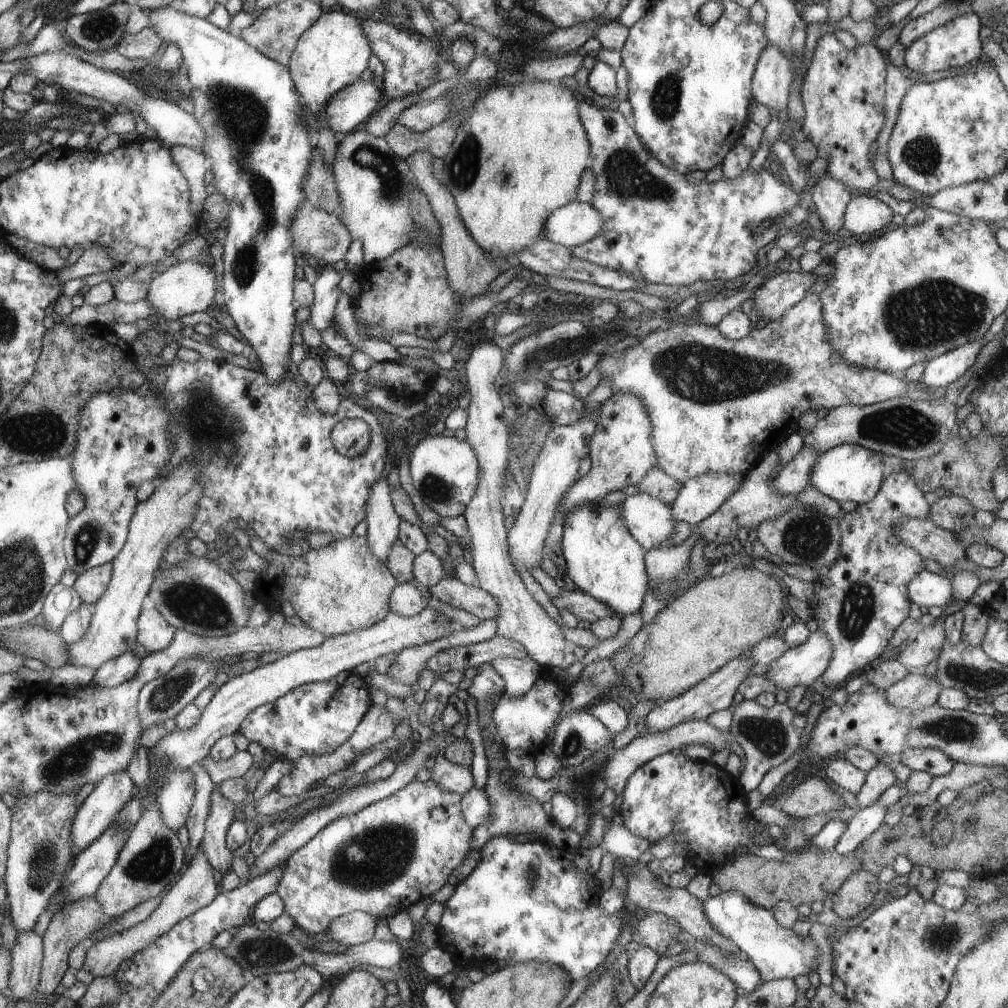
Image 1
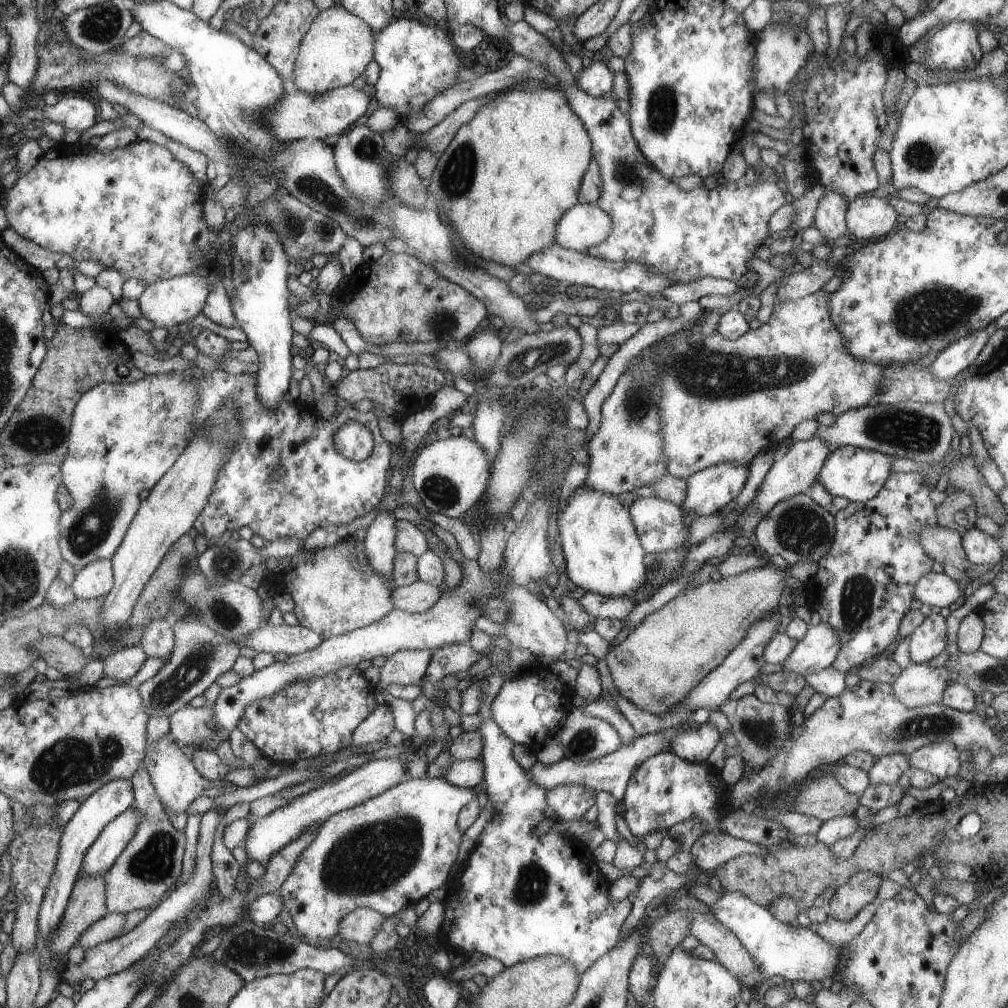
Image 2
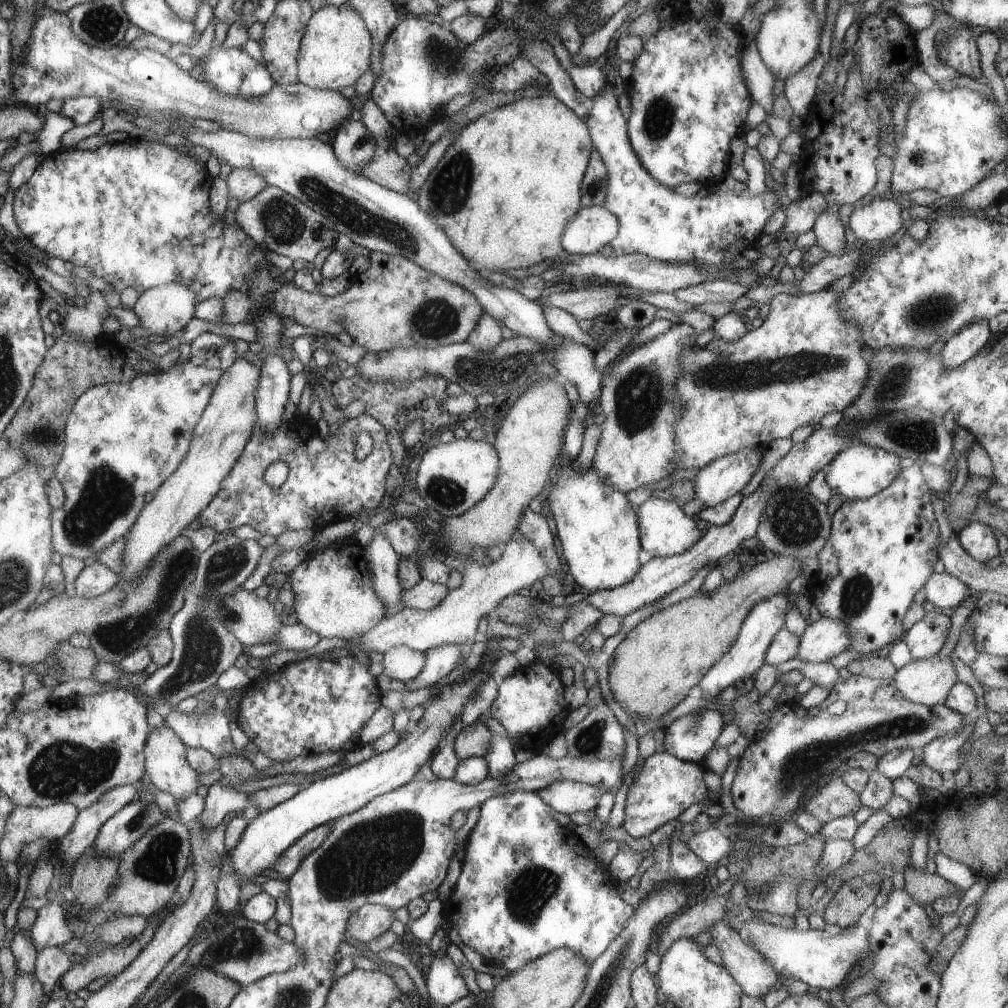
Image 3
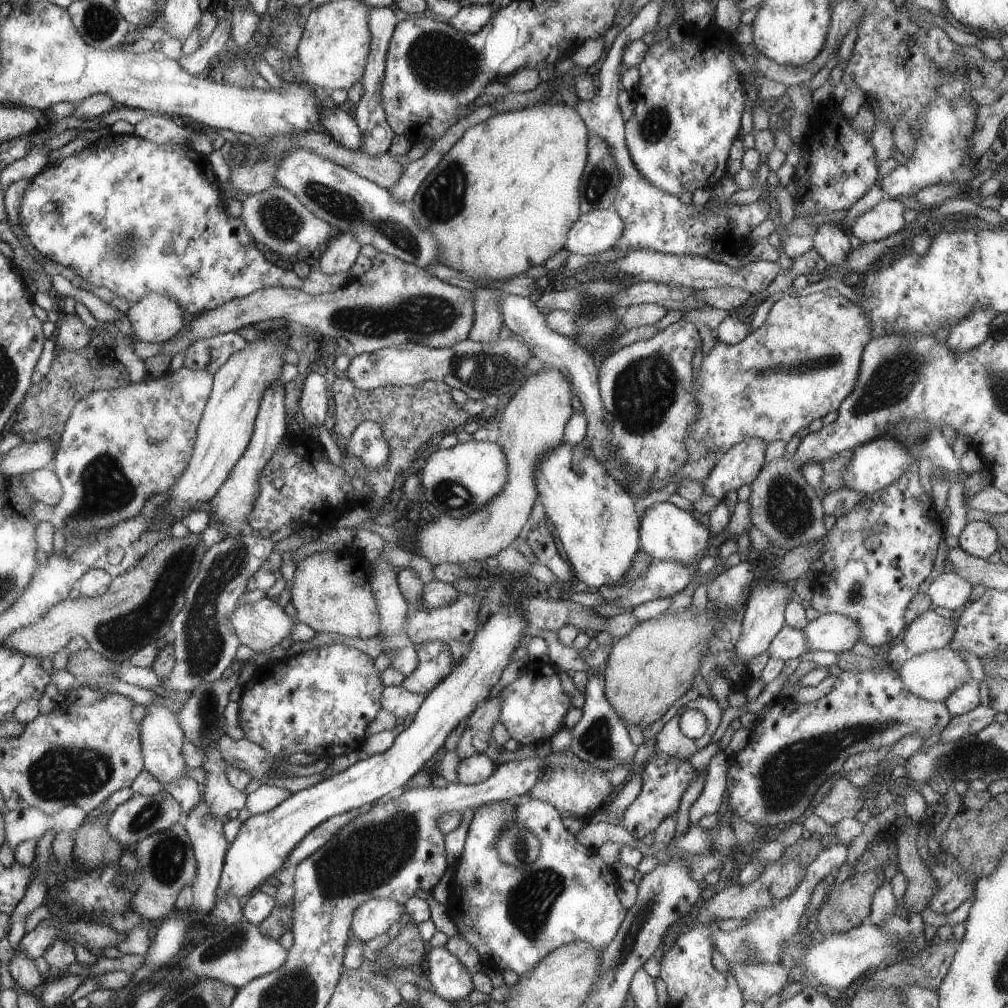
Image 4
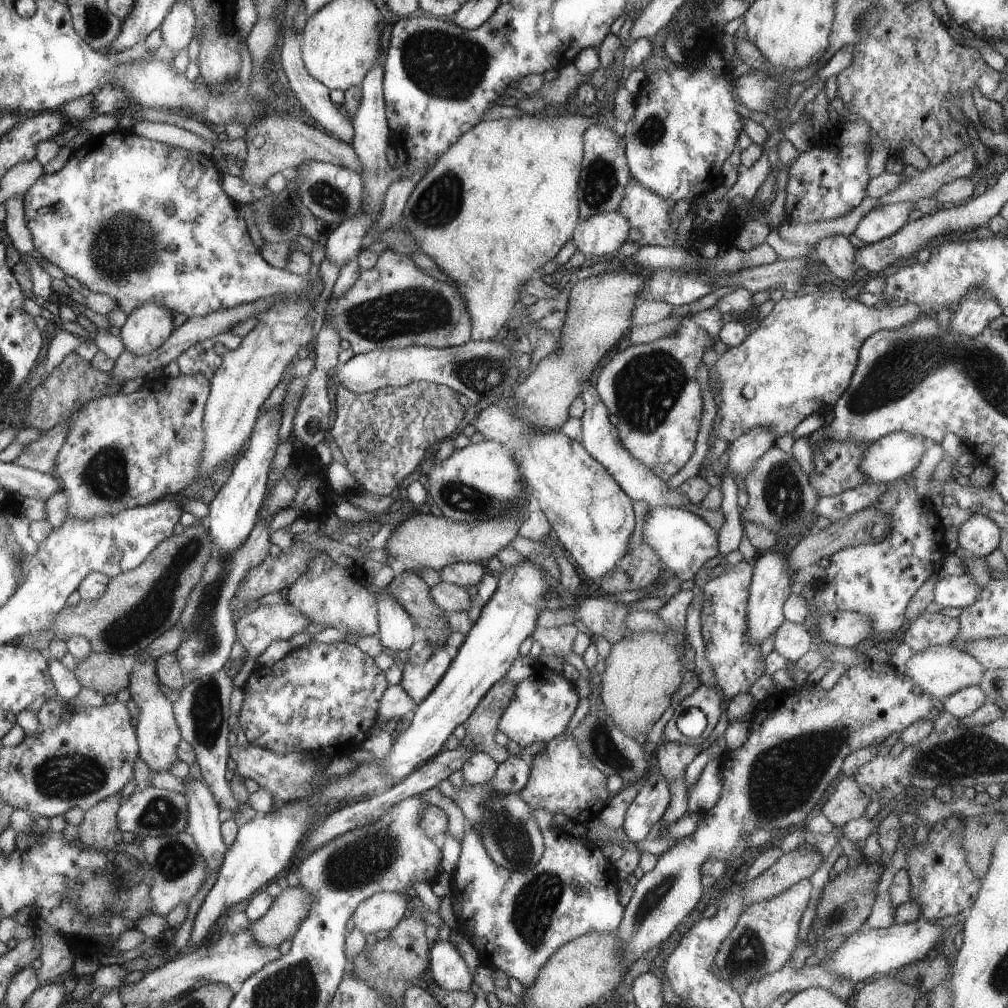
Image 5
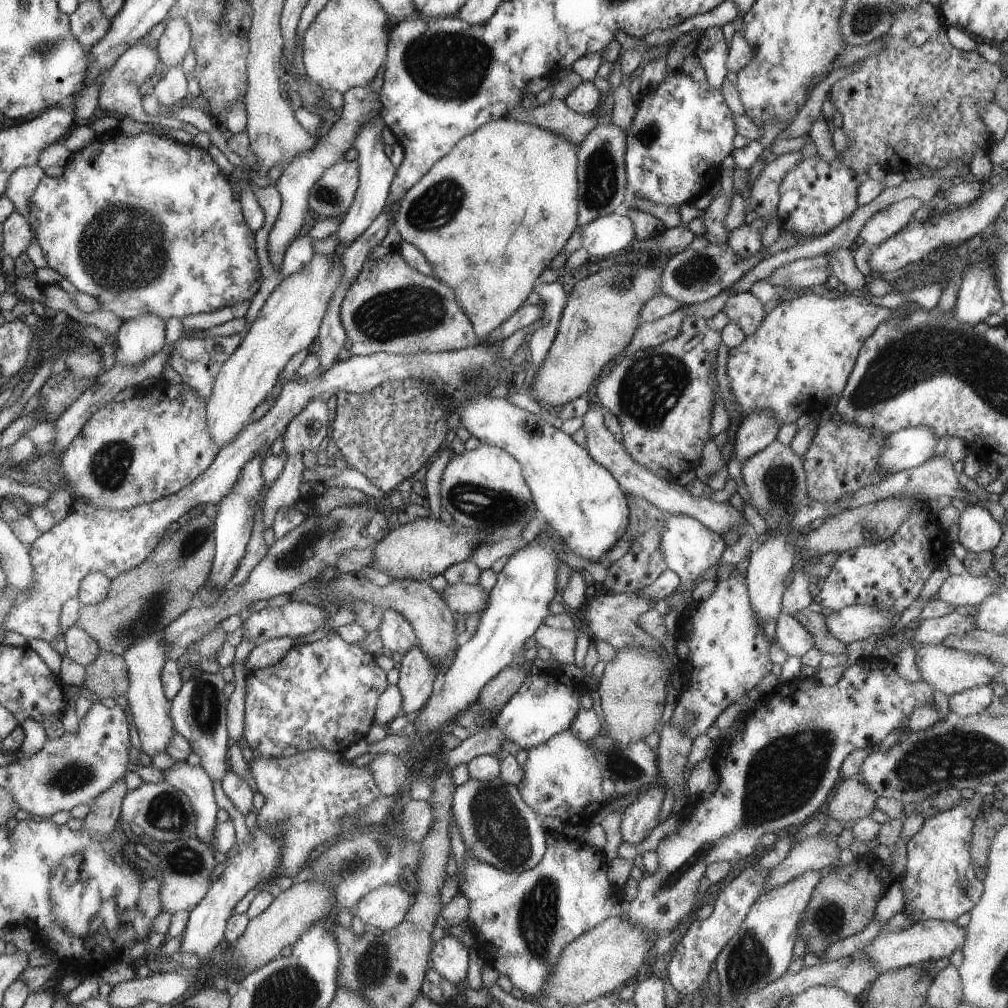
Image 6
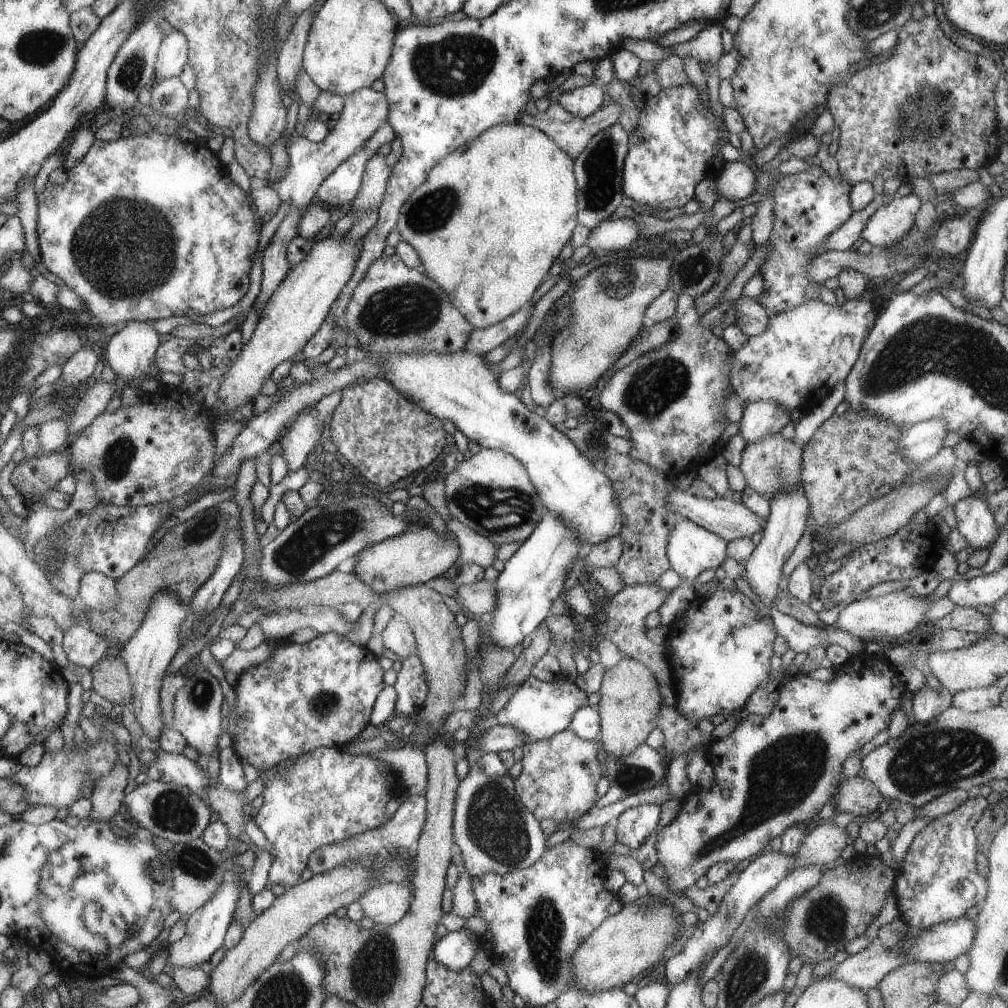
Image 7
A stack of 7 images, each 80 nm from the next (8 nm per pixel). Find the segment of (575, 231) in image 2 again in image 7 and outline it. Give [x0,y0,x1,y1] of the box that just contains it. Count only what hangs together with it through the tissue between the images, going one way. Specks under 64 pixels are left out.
[586,217,643,256]

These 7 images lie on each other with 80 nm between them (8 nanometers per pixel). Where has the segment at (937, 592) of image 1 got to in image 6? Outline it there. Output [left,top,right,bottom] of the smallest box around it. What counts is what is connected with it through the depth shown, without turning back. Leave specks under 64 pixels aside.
[939,572,1004,607]

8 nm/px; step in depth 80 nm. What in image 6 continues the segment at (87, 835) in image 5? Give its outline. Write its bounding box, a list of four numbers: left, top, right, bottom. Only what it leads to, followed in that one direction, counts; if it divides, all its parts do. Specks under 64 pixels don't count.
[83,777,126,835]

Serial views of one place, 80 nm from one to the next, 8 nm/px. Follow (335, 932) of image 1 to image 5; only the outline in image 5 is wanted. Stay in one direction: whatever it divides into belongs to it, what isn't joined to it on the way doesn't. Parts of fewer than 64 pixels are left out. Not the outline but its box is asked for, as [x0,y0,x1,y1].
[352,891,411,935]

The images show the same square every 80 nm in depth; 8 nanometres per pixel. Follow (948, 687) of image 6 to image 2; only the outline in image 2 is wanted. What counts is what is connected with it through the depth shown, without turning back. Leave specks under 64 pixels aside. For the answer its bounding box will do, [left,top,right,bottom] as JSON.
[891,663,949,708]

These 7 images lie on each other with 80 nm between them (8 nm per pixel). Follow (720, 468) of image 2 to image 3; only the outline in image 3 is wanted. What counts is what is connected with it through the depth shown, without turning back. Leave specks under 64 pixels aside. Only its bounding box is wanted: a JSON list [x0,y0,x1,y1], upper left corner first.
[694,447,764,507]

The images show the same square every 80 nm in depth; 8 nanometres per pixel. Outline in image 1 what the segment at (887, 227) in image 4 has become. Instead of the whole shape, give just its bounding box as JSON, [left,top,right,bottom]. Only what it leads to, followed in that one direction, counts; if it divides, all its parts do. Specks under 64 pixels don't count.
[843,193,895,238]

